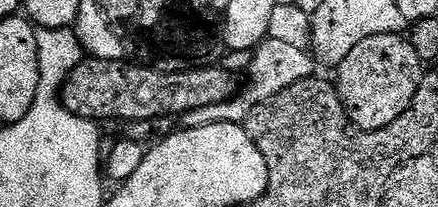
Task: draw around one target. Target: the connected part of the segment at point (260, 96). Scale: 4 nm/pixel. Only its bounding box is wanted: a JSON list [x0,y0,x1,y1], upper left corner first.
[179,38,317,130]

